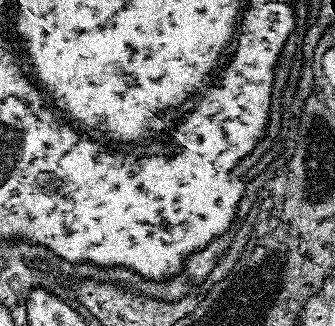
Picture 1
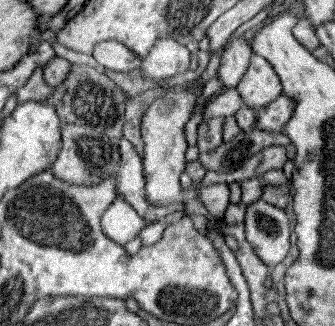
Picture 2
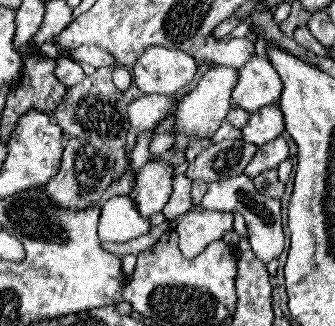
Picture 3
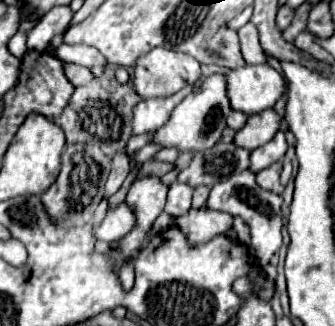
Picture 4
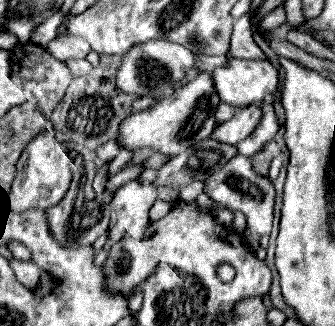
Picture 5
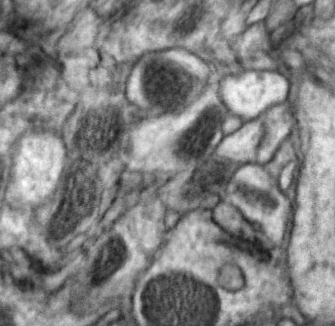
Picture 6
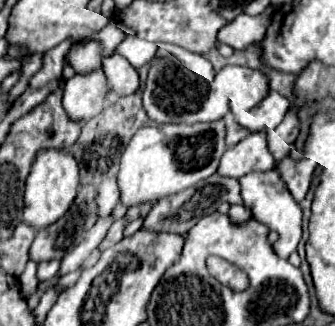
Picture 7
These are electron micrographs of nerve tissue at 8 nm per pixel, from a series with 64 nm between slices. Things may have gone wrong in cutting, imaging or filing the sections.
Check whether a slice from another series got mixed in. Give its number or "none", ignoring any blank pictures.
1

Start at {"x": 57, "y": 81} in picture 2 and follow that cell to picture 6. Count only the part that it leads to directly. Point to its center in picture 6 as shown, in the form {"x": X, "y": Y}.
{"x": 100, "y": 77}

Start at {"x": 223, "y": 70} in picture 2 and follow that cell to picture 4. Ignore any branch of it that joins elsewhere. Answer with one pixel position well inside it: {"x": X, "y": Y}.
{"x": 196, "y": 125}

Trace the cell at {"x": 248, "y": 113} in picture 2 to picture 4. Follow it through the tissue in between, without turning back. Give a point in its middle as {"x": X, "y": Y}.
{"x": 237, "y": 120}

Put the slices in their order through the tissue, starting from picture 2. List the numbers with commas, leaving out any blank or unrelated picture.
2, 3, 4, 5, 6, 7

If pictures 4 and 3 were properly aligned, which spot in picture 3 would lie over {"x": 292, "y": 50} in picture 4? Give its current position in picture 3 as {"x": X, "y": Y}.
{"x": 292, "y": 50}

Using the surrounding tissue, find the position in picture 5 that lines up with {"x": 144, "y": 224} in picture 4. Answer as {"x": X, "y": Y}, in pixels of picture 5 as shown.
{"x": 134, "y": 214}

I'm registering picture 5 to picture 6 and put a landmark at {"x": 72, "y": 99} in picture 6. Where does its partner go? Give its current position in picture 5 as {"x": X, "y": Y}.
{"x": 62, "y": 89}

